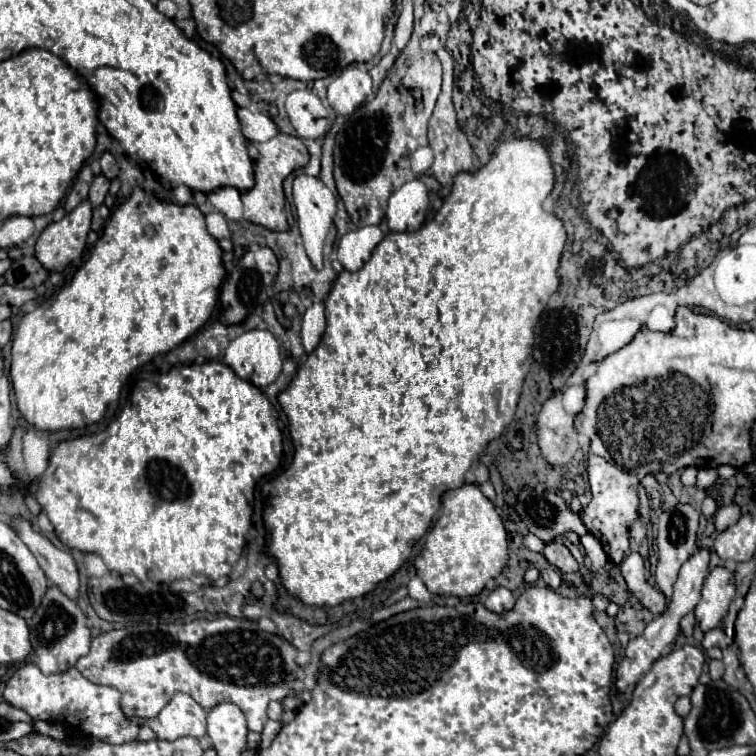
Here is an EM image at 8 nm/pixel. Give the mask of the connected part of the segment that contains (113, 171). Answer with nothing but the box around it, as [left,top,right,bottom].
[101,152,119,180]

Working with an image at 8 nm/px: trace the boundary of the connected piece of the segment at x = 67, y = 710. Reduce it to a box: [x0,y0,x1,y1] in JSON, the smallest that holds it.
[3,663,139,744]

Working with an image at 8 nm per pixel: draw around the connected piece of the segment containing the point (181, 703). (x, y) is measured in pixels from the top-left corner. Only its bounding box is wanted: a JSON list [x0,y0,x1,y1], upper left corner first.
[141,692,207,740]

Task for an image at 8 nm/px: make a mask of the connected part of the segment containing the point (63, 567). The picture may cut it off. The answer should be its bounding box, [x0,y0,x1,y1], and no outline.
[15,518,79,600]

